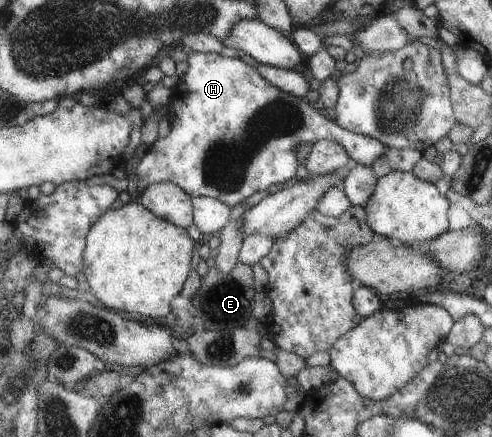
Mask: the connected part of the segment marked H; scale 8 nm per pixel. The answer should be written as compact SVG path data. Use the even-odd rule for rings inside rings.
M185 49L185 52L187 54L186 61L188 62L188 70L187 73L179 79L177 86L172 88L173 94L172 99L170 100L171 104L167 112L171 131L165 138L158 138L149 146L145 156L143 156L139 164L137 164L137 170L135 170L135 174L148 185L163 181L172 182L193 198L211 197L224 202L230 207L234 207L235 205L243 203L243 201L253 193L265 190L271 185L291 183L294 181L298 167L296 154L299 146L301 146L303 142L311 142L311 144L313 144L314 142L323 139L336 142L345 149L345 152L348 152L350 158L355 160L358 165L367 165L370 167L373 162L378 161L379 158L387 152L387 148L383 143L380 143L367 135L359 135L341 128L335 121L329 119L325 115L322 116L313 108L313 106L311 106L311 104L305 102L303 98L279 90L279 88L273 86L267 79L264 79L263 75L259 74L259 71L255 67L245 63L241 57L225 57L222 56L221 53L193 52L190 49Z

